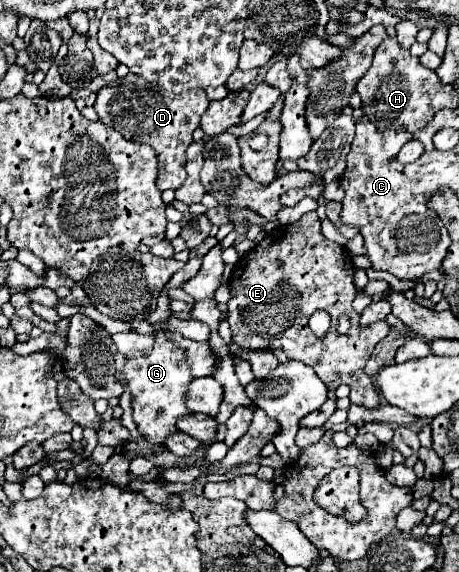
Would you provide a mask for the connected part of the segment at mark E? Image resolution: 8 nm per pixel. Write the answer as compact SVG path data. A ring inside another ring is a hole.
M314 212L302 216L296 224L272 230L246 254L246 258L242 258L242 262L238 262L228 286L228 322L236 344L248 350L284 350L288 358L312 366L330 390L348 384L352 404L364 408L380 404L380 394L376 392L372 378L364 374L364 366L372 356L374 346L388 336L390 326L384 320L360 328L360 314L352 310L352 300L356 298L354 262L346 248L324 238L320 220ZM316 310L326 310L332 318L330 330L324 336L314 336L308 326L308 318ZM340 314L348 314L352 322L346 334L336 330Z

